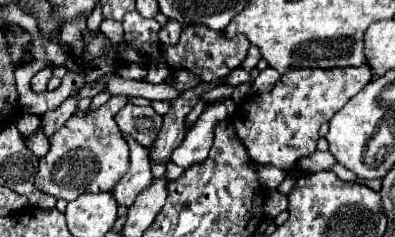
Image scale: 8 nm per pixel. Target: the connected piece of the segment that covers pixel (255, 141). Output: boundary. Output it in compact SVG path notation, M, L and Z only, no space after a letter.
M363 64L357 68L331 68L331 70L293 70L277 82L273 92L263 98L247 100L247 112L237 114L239 124L233 124L249 156L257 164L277 166L291 170L299 158L315 152L319 140L319 126L339 112L363 86L371 80L371 70Z

